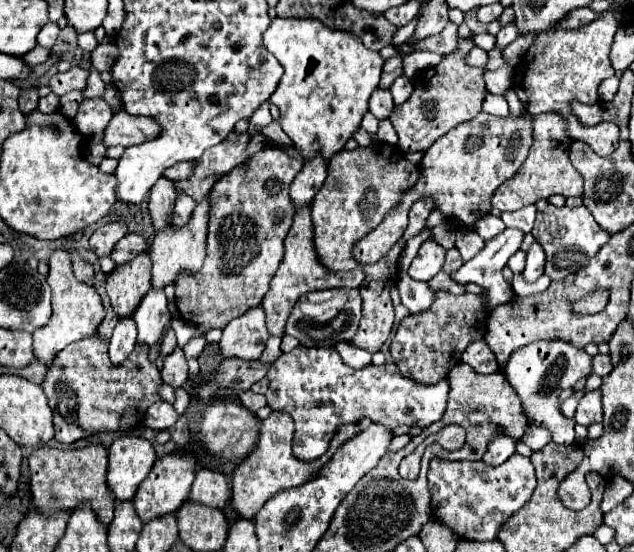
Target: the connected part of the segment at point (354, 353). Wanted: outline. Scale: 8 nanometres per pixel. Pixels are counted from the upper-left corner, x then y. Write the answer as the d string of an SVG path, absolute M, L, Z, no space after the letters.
M339 343L339 345L335 345L335 349L341 355L341 359L345 361L345 365L354 369L361 369L371 363L371 353L355 347L353 343Z

